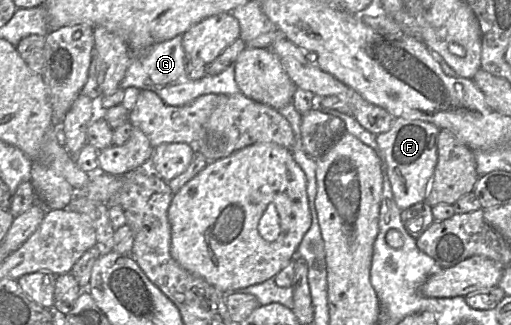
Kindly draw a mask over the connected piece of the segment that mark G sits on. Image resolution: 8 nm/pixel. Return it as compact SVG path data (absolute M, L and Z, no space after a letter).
M177 35L170 40L153 45L141 55L133 56L131 53L131 63L120 83L120 88L136 87L140 90L154 91L170 106L184 106L206 94L233 95L240 93L235 81L234 65L217 75L207 74L201 79L193 80L187 75L187 63L182 35Z

